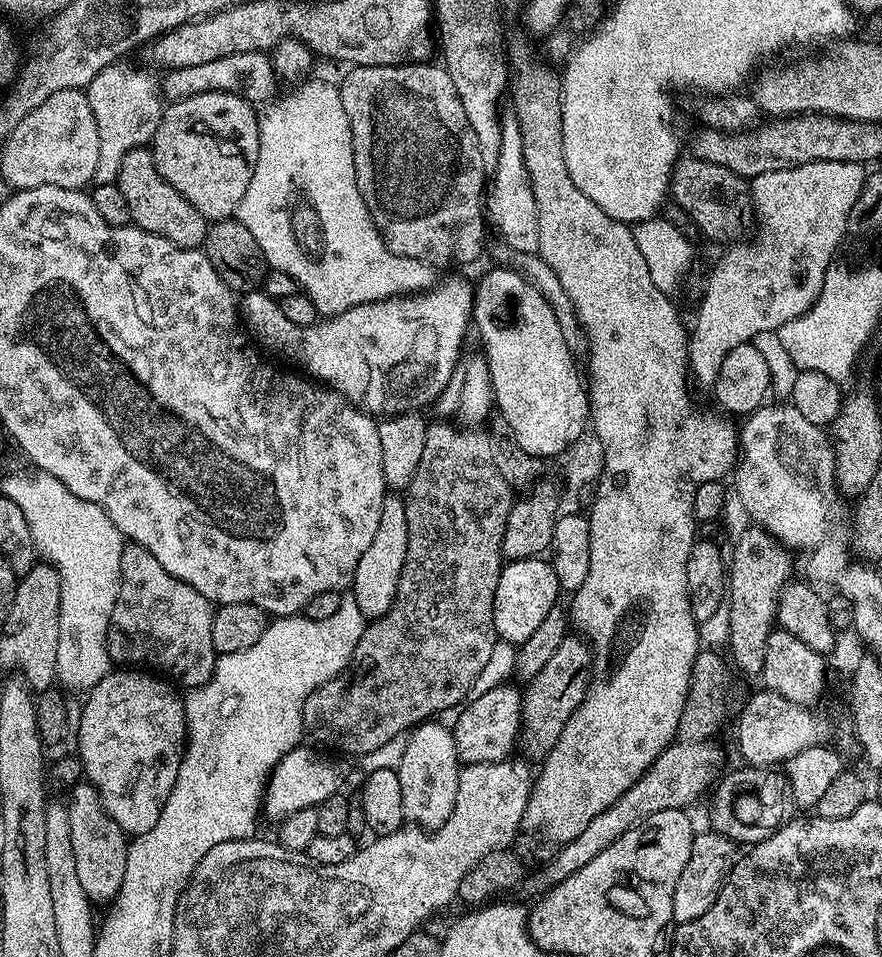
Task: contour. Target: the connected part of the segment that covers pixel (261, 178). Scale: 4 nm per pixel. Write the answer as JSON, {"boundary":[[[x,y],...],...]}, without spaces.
{"boundary":[[[304,82],[299,86],[304,90],[304,96],[300,96],[300,100],[290,100],[285,95],[280,98],[280,108],[276,108],[276,112],[268,112],[268,116],[276,116],[276,120],[268,120],[268,116],[262,112],[259,113],[260,149],[258,150],[258,160],[254,166],[254,174],[250,178],[250,186],[246,186],[246,194],[236,208],[235,219],[240,220],[242,226],[246,226],[246,230],[250,230],[250,234],[254,234],[254,242],[258,242],[269,269],[276,269],[294,278],[302,292],[313,302],[321,317],[336,316],[354,306],[362,306],[375,300],[386,300],[390,296],[414,294],[419,290],[433,287],[438,280],[437,269],[433,268],[431,264],[418,262],[418,258],[406,258],[391,252],[387,244],[384,243],[380,229],[376,227],[371,214],[366,210],[366,202],[362,202],[362,194],[356,185],[356,171],[354,170],[352,127],[348,121],[346,110],[342,106],[339,87],[335,83],[313,84],[312,82]]]}

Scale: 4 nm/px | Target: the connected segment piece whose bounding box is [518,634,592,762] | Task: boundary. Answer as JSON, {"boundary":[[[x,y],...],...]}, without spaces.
{"boundary":[[[565,636],[562,646],[554,650],[550,662],[546,662],[546,666],[542,666],[542,670],[533,680],[527,681],[523,689],[518,748],[529,756],[529,761],[543,762],[550,750],[554,750],[554,742],[558,742],[570,714],[574,714],[588,692],[588,683],[592,680],[592,652],[583,639],[580,641],[574,636]]]}

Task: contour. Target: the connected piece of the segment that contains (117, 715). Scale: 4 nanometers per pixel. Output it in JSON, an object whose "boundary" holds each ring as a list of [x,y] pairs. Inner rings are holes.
{"boundary":[[[112,670],[87,693],[88,701],[80,708],[80,752],[87,783],[96,787],[102,806],[118,822],[125,834],[133,837],[146,834],[158,822],[162,806],[178,778],[180,763],[188,735],[184,721],[184,701],[181,693],[167,679],[148,670]]]}

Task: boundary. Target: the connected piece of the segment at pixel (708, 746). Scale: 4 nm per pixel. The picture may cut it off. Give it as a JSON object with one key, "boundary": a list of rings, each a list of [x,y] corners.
{"boundary":[[[711,739],[688,743],[673,742],[652,763],[650,770],[646,770],[646,774],[642,774],[642,778],[638,778],[638,782],[634,782],[634,786],[630,786],[630,790],[626,790],[626,794],[622,794],[618,802],[614,802],[614,806],[602,810],[602,814],[597,814],[586,826],[586,830],[578,834],[578,838],[566,842],[562,850],[558,850],[549,860],[536,866],[533,872],[531,869],[520,881],[518,892],[524,896],[532,896],[531,898],[542,897],[551,888],[558,886],[558,882],[566,882],[570,874],[578,874],[582,866],[594,862],[594,858],[598,858],[598,854],[602,854],[606,846],[614,846],[614,842],[618,842],[622,834],[634,830],[646,818],[650,818],[650,814],[675,808],[687,809],[688,804],[694,803],[704,791],[707,793],[717,783],[722,772],[720,763],[723,760],[724,756],[720,753],[719,746]]]}

